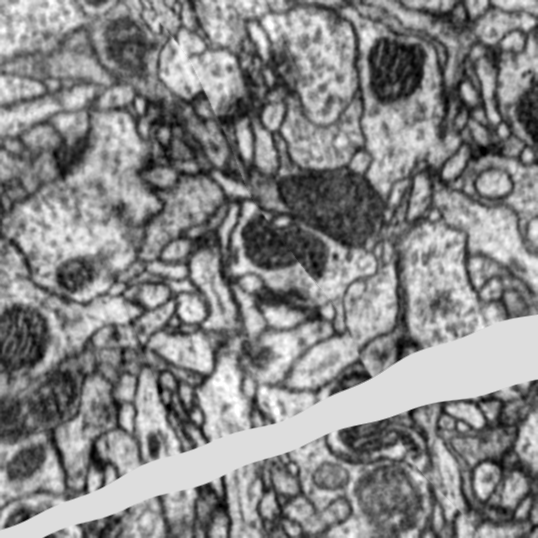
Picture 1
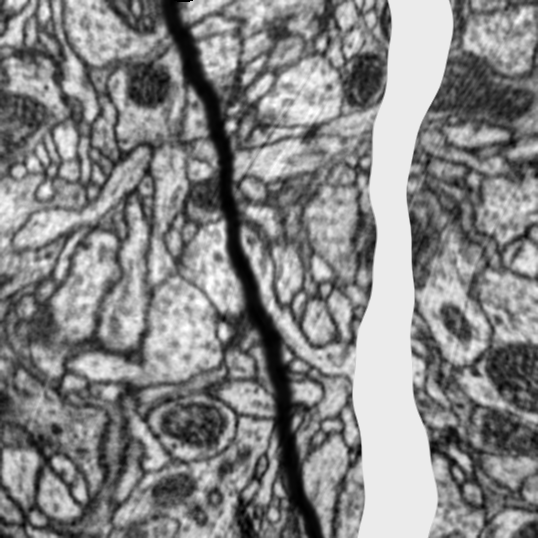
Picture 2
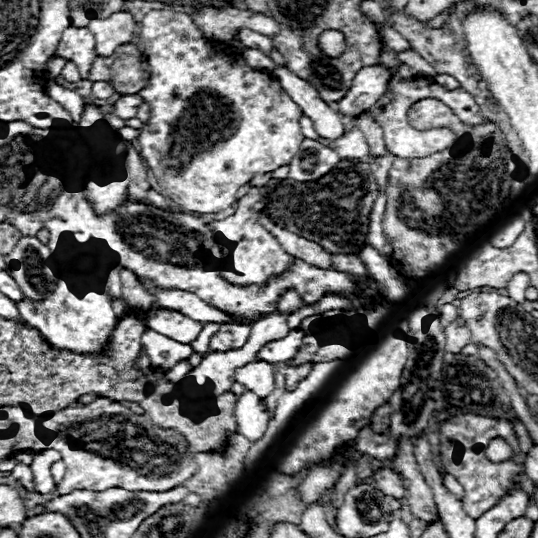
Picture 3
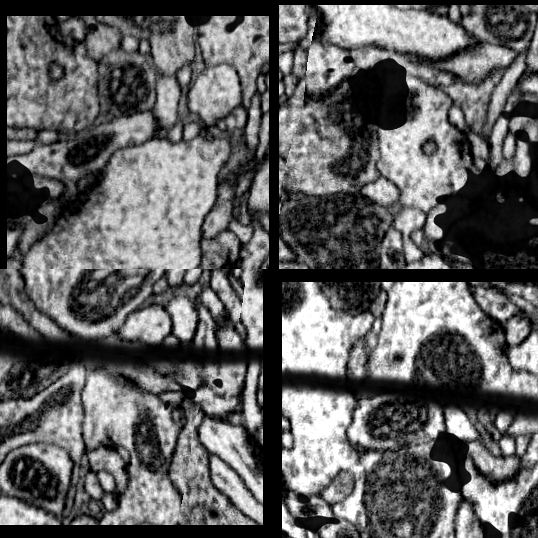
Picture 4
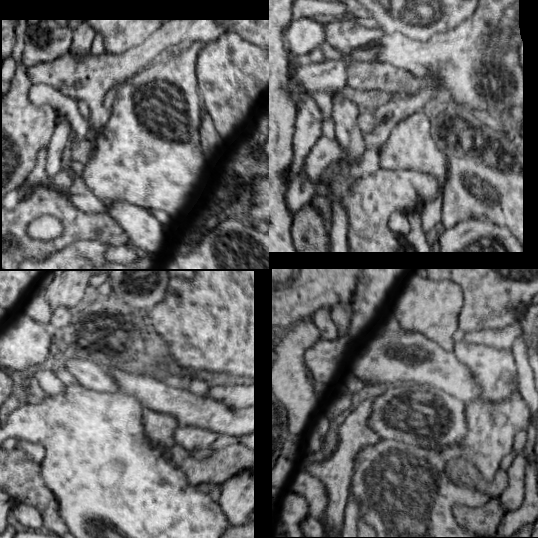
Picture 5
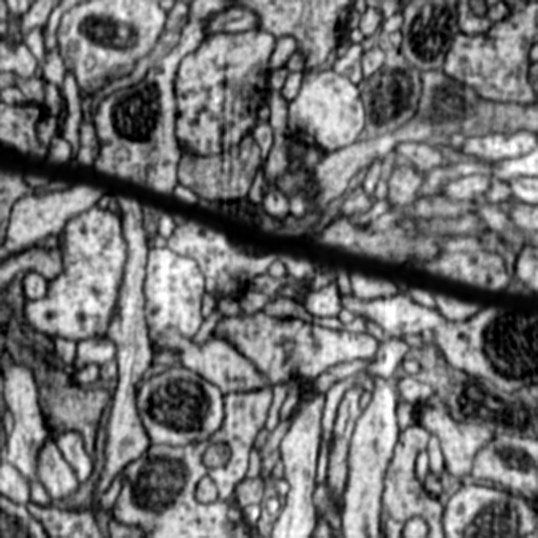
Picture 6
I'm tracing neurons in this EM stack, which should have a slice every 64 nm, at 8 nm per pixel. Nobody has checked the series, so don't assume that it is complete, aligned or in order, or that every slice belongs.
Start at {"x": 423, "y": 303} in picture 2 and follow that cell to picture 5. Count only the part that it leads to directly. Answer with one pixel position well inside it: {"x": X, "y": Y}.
{"x": 102, "y": 470}

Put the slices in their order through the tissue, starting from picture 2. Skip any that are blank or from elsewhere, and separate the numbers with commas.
2, 6, 1, 5, 4, 3

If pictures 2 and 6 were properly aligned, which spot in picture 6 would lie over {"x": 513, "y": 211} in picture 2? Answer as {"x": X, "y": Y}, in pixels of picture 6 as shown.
{"x": 529, "y": 225}

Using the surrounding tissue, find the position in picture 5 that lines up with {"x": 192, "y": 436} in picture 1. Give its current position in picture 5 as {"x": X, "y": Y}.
{"x": 306, "y": 172}

